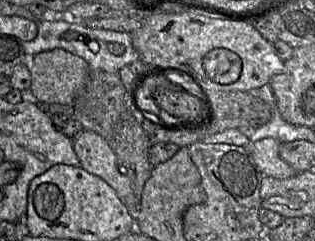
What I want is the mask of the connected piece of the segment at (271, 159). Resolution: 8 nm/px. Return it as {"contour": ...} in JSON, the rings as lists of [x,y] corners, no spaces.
{"contour":[[[264,138],[249,144],[252,158],[263,176],[286,179],[296,174],[296,171],[281,159],[280,145],[281,142],[274,138]]]}

